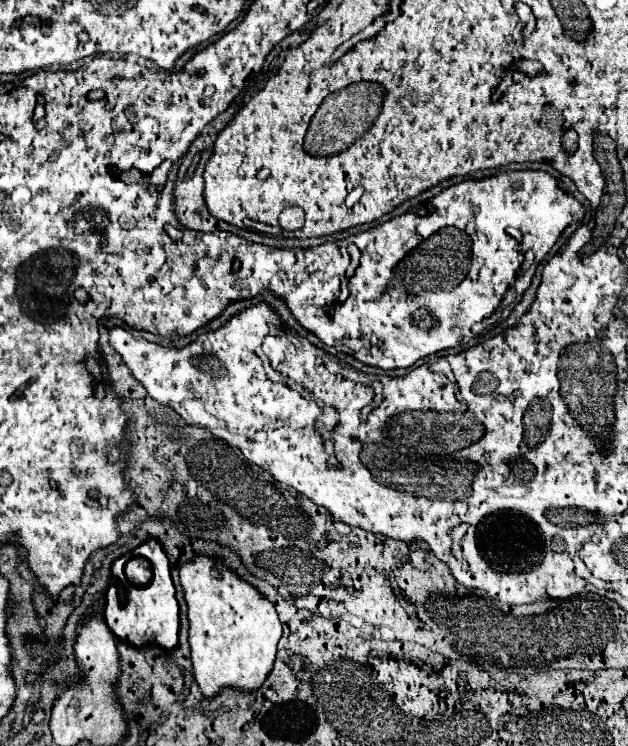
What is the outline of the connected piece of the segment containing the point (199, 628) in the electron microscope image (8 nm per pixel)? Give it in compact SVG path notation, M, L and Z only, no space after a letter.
M199 554L179 568L189 618L189 646L195 680L211 698L223 686L255 690L273 668L281 622L275 606L221 558Z

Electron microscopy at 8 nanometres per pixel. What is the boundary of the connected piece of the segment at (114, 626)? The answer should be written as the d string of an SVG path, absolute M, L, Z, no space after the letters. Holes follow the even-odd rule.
M149 538L143 544L139 544L135 550L119 556L111 564L111 582L107 592L105 592L105 620L111 632L125 642L131 642L135 646L143 646L149 642L159 644L165 650L173 650L177 646L177 632L179 632L179 604L175 600L175 586L171 582L171 572L169 572L169 558L157 538ZM135 558L147 558L153 568L153 578L145 586L133 586L127 582L121 582L121 572L123 566Z

